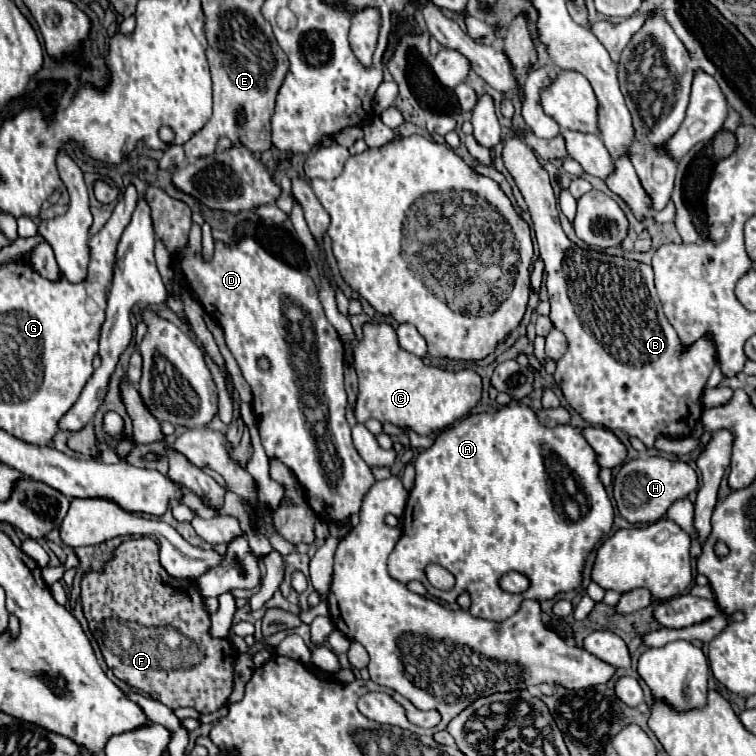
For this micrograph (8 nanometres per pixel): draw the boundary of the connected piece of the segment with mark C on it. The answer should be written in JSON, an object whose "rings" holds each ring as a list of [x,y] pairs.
{"rings":[[[389,324],[363,326],[363,340],[355,346],[355,372],[359,376],[355,418],[361,424],[375,418],[381,424],[411,426],[417,434],[431,436],[465,418],[481,400],[481,376],[475,370],[447,372],[425,366],[421,358],[399,346]]]}

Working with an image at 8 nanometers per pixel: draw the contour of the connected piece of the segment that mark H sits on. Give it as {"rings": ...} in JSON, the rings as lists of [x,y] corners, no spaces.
{"rings":[[[649,456],[649,458],[635,458],[627,460],[615,480],[613,480],[613,498],[617,502],[619,514],[629,524],[653,524],[661,520],[667,512],[667,508],[681,498],[687,498],[691,492],[695,492],[699,486],[697,472],[681,460],[667,460],[661,456]]]}

